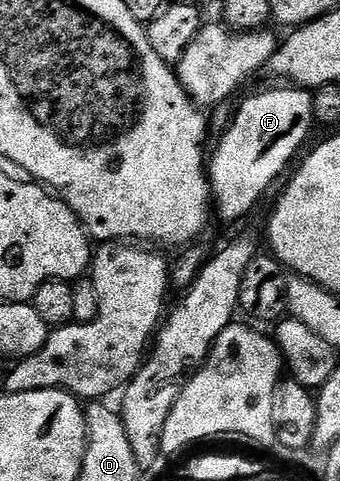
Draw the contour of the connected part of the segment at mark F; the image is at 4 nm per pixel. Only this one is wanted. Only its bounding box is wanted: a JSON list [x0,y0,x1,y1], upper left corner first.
[207,84,315,222]

